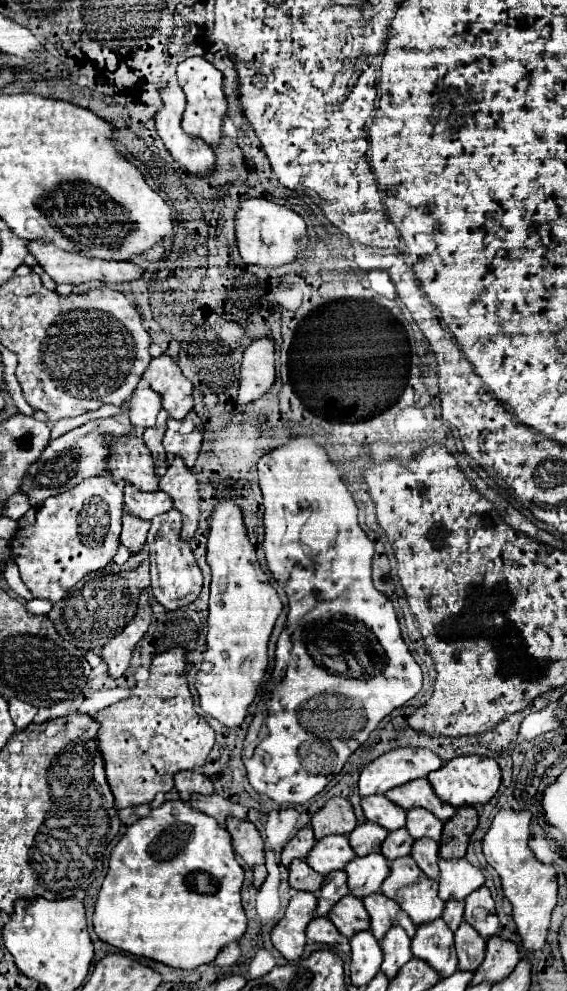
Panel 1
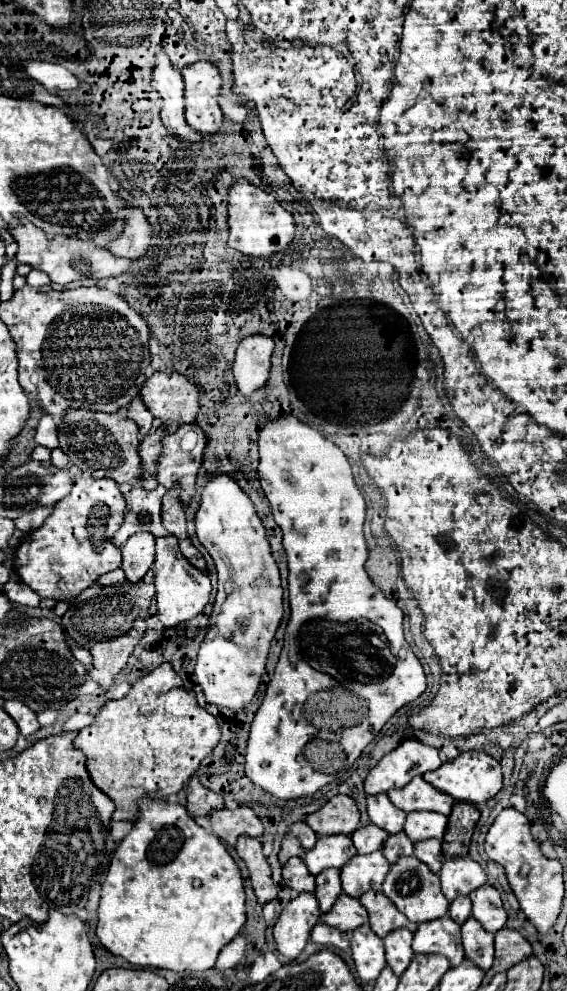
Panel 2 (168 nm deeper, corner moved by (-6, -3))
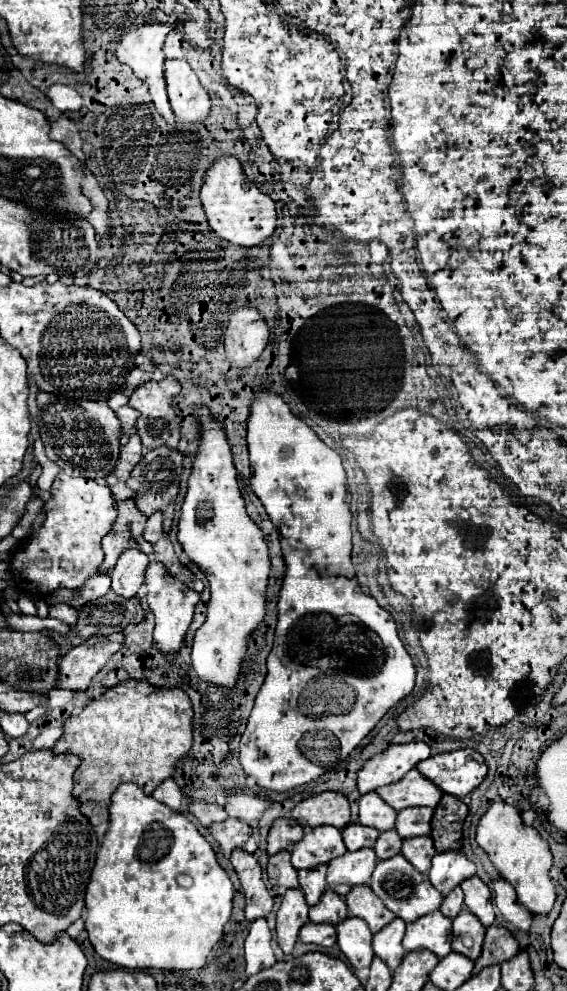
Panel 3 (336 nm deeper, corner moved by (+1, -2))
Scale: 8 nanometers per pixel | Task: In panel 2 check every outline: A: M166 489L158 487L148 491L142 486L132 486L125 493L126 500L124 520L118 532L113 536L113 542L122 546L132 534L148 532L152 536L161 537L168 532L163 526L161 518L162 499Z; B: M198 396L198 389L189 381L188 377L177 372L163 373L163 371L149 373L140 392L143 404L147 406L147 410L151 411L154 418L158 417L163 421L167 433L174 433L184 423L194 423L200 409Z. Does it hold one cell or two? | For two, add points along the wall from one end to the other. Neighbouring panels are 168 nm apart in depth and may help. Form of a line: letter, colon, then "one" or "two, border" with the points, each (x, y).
A: one
B: one

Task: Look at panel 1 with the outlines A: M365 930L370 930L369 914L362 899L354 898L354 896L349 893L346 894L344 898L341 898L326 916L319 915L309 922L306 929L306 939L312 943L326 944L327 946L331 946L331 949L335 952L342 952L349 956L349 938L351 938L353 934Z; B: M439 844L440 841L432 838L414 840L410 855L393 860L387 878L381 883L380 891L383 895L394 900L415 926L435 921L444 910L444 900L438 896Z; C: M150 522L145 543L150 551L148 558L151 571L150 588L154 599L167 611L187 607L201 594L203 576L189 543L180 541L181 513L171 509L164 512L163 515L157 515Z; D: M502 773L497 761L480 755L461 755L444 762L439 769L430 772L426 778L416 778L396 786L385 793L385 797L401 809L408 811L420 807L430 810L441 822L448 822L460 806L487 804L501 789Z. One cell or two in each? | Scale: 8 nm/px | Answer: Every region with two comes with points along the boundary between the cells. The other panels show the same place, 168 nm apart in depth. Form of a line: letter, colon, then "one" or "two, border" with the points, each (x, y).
A: two, border (325, 917), (336, 928), (348, 939)
B: two, border (410, 854), (417, 865), (429, 877), (437, 879)
C: one
D: two, border (426, 777), (432, 789), (444, 801), (447, 801), (456, 808)

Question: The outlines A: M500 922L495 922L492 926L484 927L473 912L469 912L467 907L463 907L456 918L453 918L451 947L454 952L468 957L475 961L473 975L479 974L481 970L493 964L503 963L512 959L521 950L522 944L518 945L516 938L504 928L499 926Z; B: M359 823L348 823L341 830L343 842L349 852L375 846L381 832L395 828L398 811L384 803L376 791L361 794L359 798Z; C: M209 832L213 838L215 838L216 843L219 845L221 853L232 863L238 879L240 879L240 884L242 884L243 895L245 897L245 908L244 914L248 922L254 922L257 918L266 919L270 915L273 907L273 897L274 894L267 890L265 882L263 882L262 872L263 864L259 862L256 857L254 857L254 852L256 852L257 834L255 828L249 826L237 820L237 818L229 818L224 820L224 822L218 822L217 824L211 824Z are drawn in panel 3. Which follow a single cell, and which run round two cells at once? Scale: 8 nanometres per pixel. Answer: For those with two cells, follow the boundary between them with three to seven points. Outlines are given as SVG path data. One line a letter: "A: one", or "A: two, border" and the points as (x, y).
A: two, border (486, 927), (481, 949), (475, 960)
B: two, border (358, 823), (374, 827), (380, 833)
C: two, border (253, 855), (237, 847), (229, 857)

